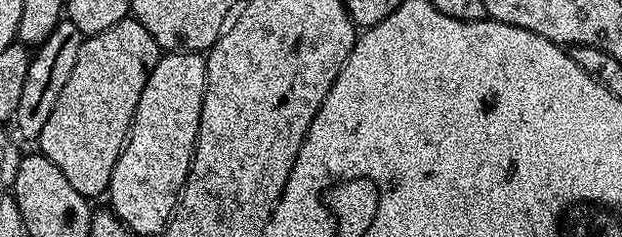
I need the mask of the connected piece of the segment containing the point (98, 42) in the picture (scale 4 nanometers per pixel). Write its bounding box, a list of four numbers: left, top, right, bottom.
[38,17,162,201]

